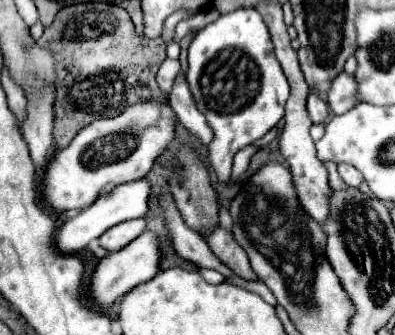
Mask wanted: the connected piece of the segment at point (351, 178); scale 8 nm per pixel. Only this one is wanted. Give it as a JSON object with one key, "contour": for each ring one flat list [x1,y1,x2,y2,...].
{"contour":[[338,164,338,172,340,172,340,176,342,176,342,180,348,184,348,186,354,186,354,188,358,188,360,184,362,184,362,174,354,168,354,166,350,166,350,164]]}

